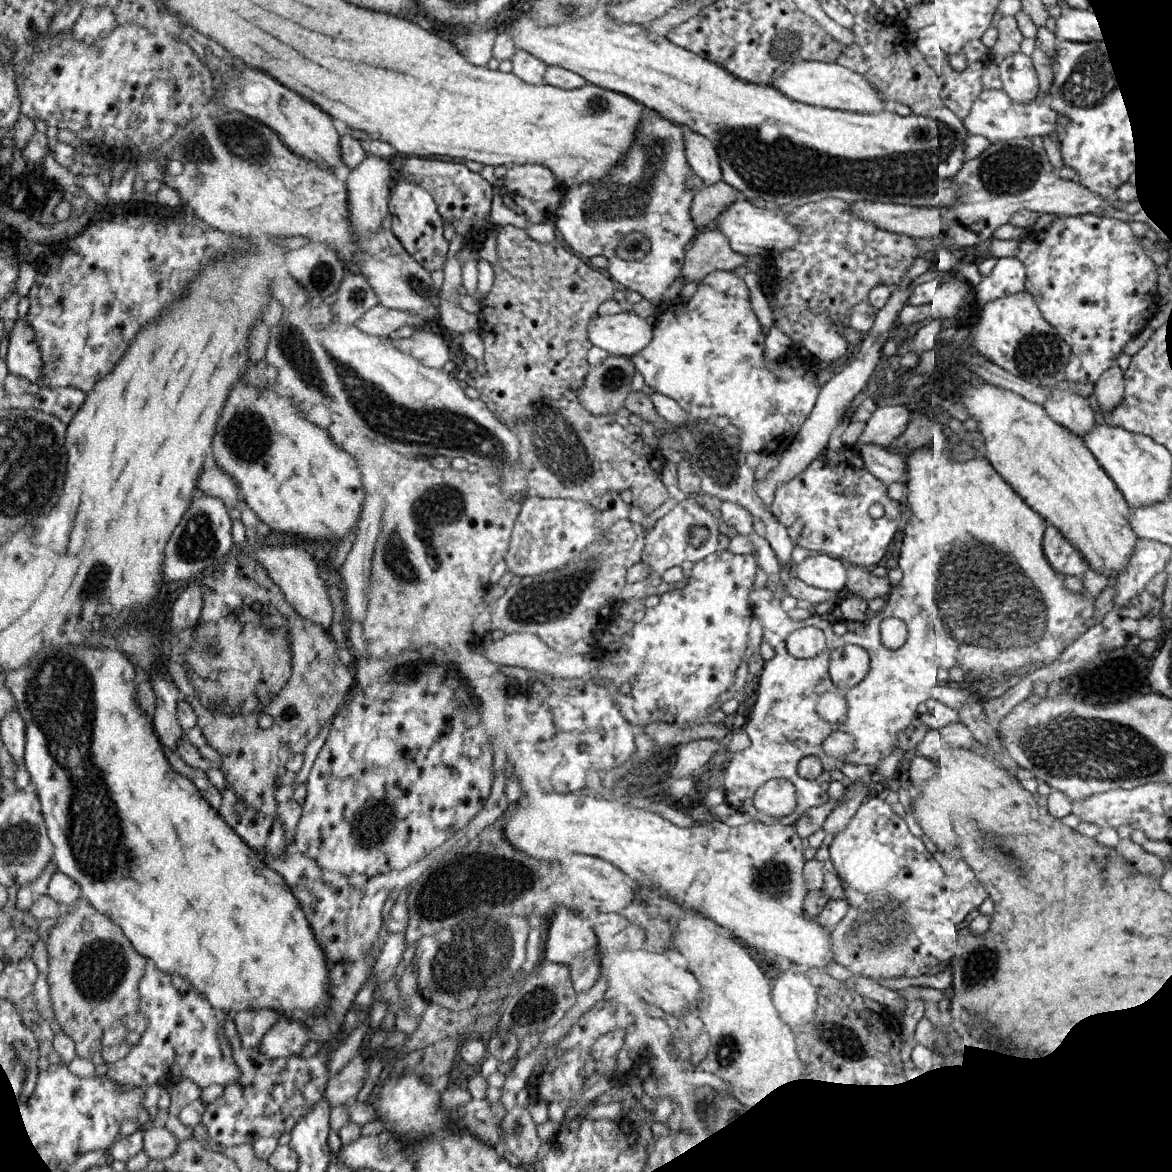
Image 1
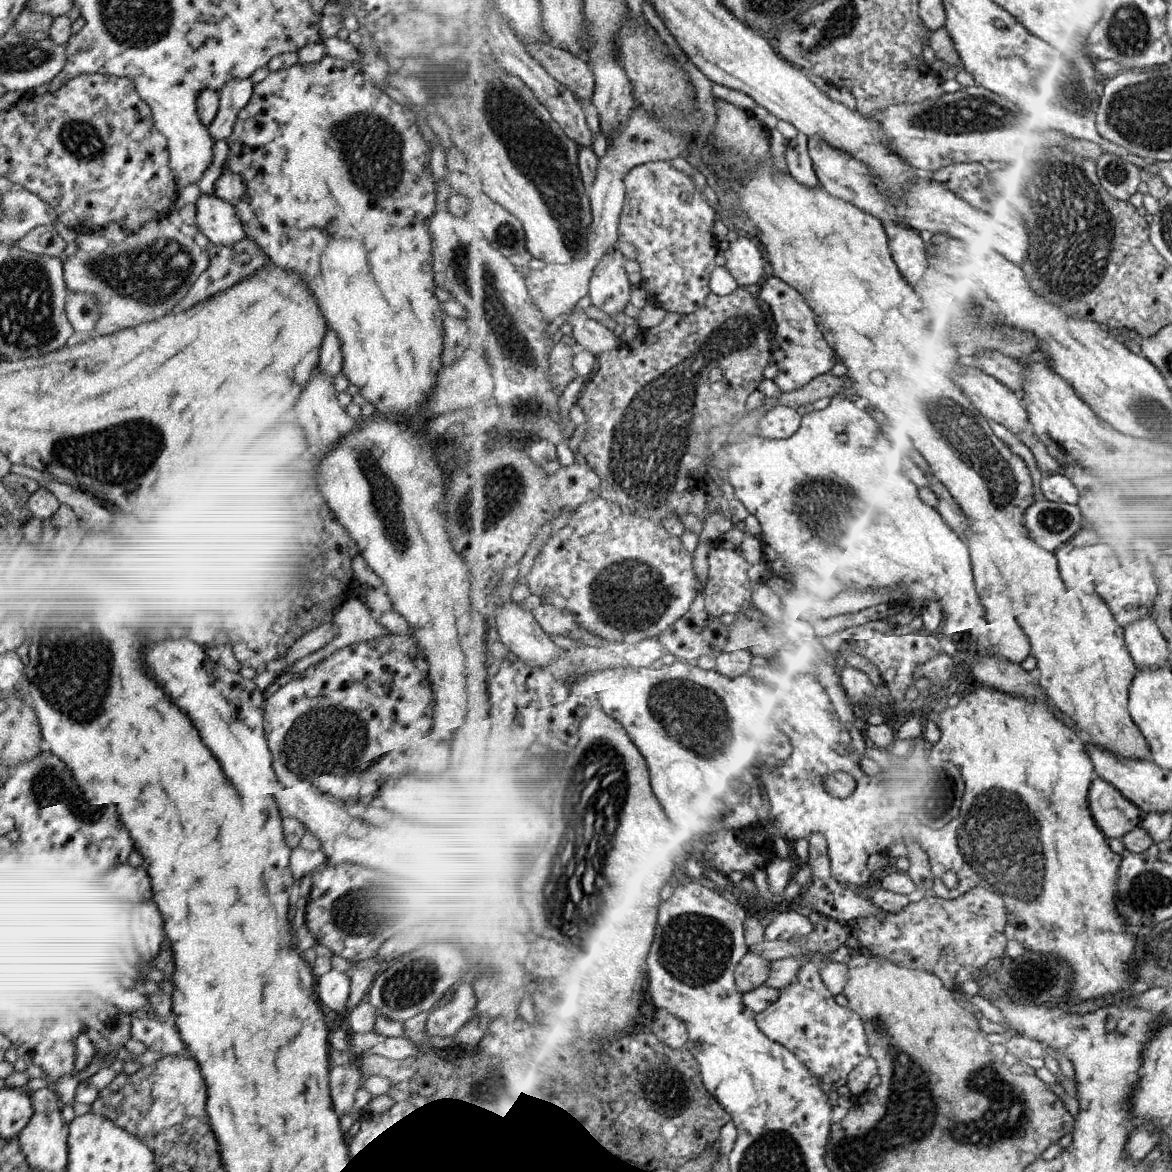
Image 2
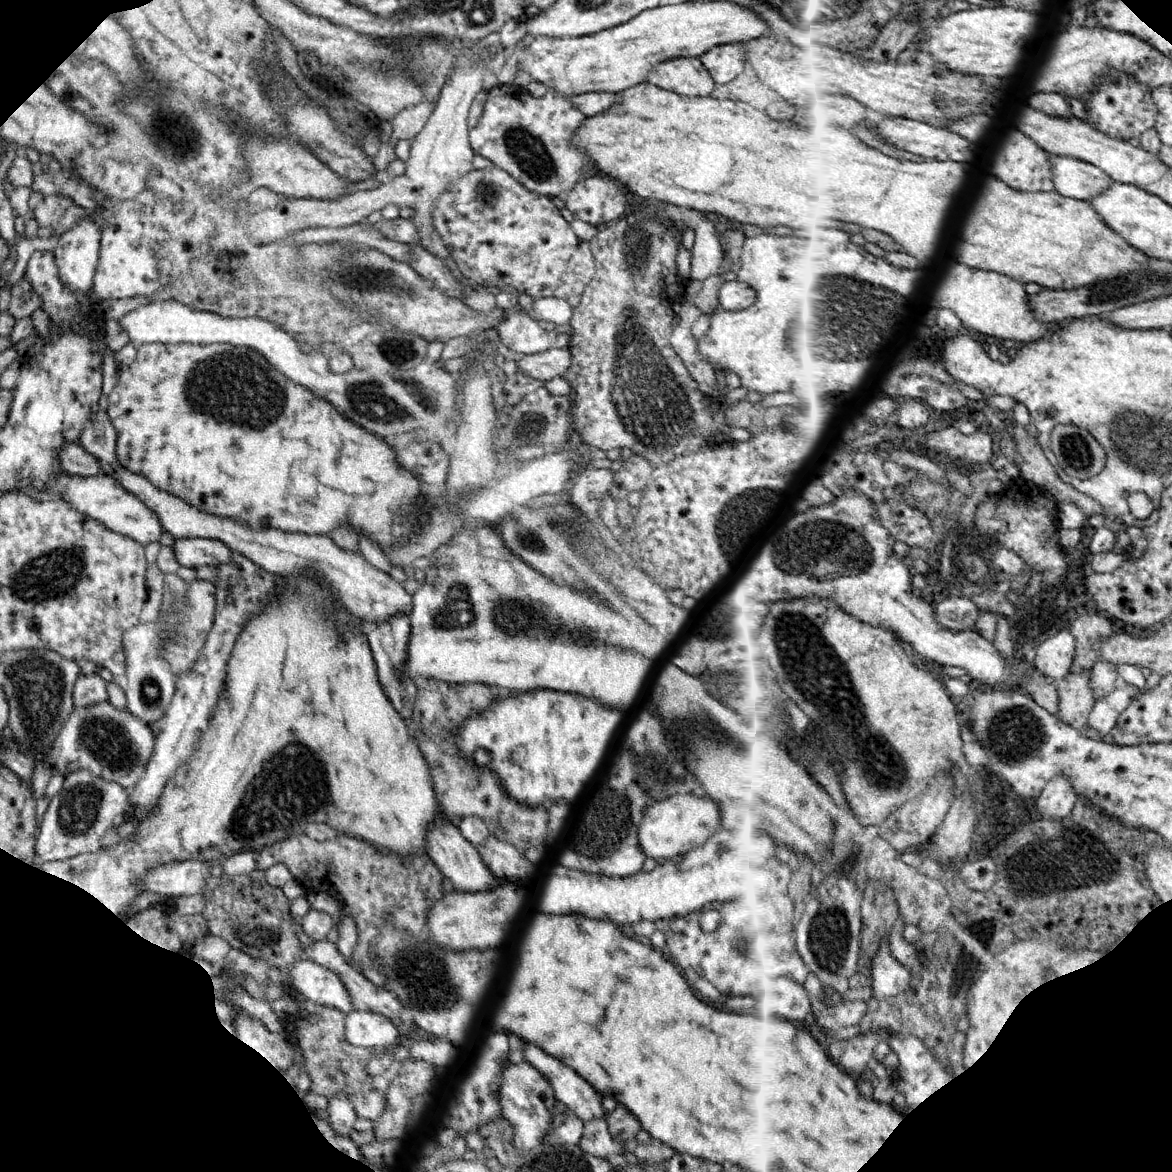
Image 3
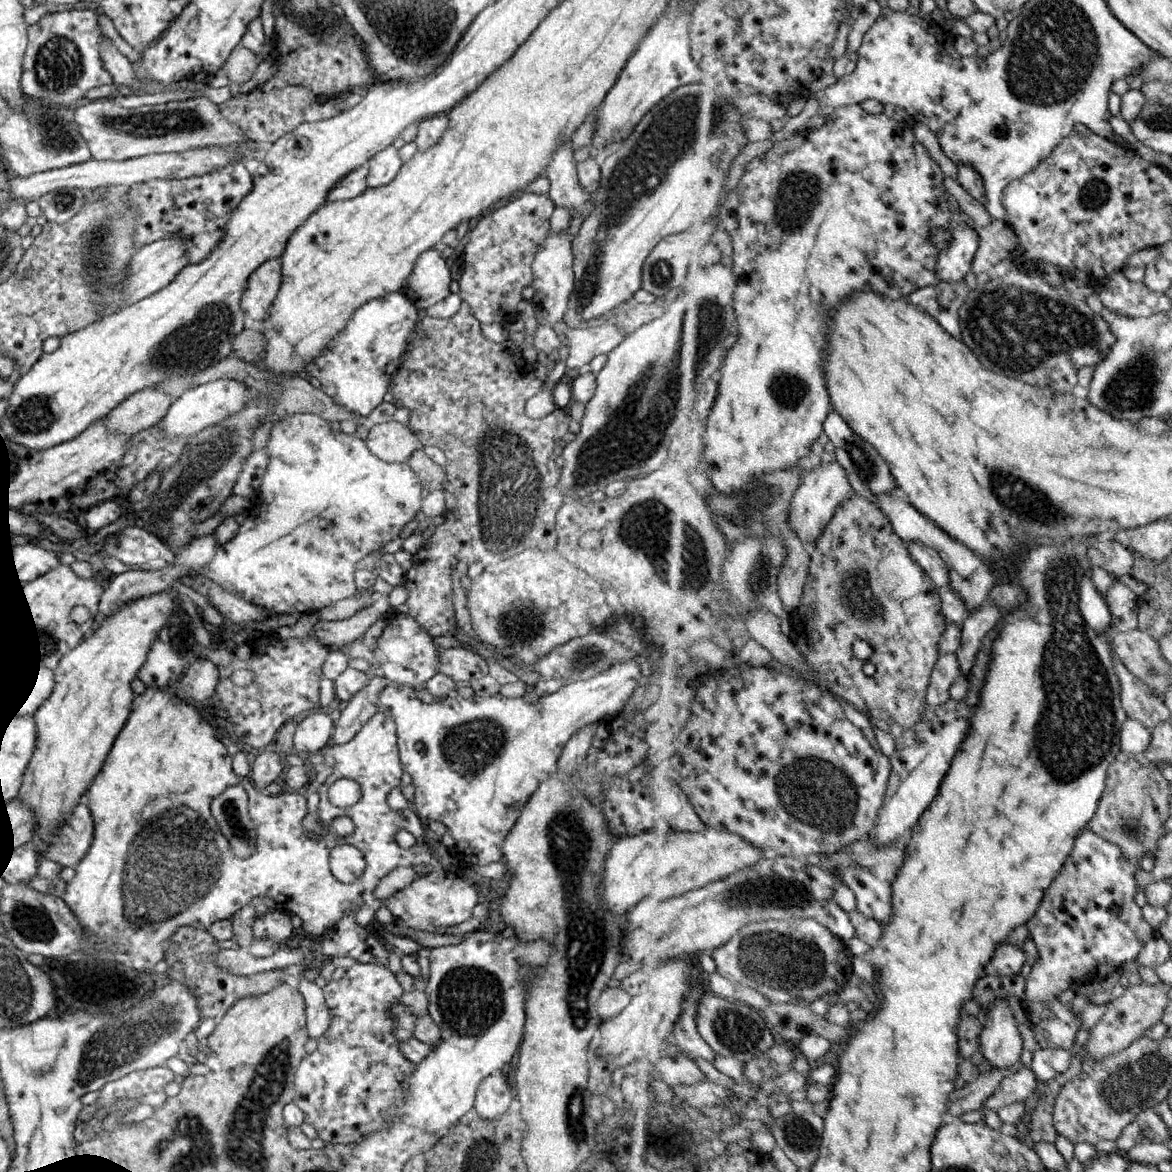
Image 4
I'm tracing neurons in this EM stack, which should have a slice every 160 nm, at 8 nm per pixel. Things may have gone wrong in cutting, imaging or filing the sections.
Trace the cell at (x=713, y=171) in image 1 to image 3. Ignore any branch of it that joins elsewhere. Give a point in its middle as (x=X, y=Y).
(x=688, y=76)

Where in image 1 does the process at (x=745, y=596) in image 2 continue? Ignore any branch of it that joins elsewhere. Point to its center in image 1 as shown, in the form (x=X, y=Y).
(x=535, y=322)

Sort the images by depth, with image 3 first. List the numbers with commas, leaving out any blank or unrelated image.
3, 2, 4, 1

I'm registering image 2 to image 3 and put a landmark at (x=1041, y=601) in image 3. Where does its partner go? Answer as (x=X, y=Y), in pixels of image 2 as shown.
(x=812, y=876)

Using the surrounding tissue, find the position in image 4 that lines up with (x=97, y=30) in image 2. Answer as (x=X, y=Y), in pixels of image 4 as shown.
(x=1084, y=90)

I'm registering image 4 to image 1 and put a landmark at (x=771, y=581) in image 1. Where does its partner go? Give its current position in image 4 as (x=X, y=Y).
(x=358, y=725)

